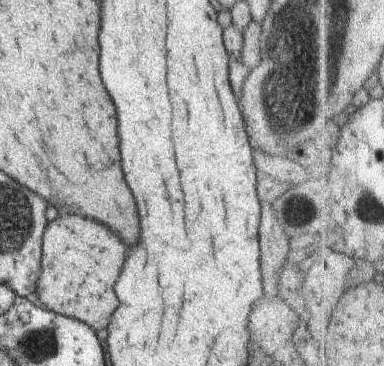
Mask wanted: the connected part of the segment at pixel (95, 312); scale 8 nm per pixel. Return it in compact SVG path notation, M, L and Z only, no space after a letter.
M74 214L50 221L43 234L41 273L37 281L40 302L54 312L85 322L95 331L108 328L118 306L114 282L120 274L124 254L126 246L120 236L96 220Z

